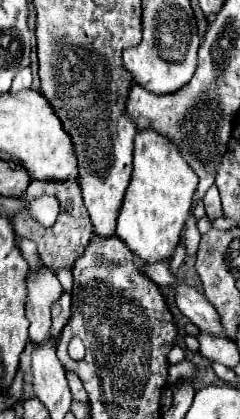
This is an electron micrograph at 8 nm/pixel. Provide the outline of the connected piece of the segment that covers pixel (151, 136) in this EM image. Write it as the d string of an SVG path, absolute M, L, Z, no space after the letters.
M154 129L138 131L134 139L132 177L124 201L120 205L116 235L144 263L170 259L182 237L184 223L190 217L194 189L196 173L182 159L176 145Z

